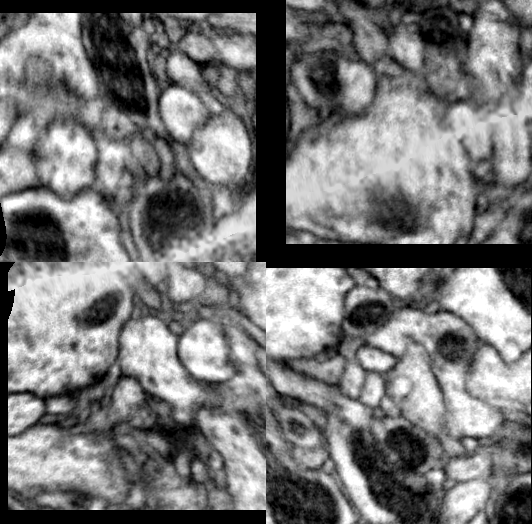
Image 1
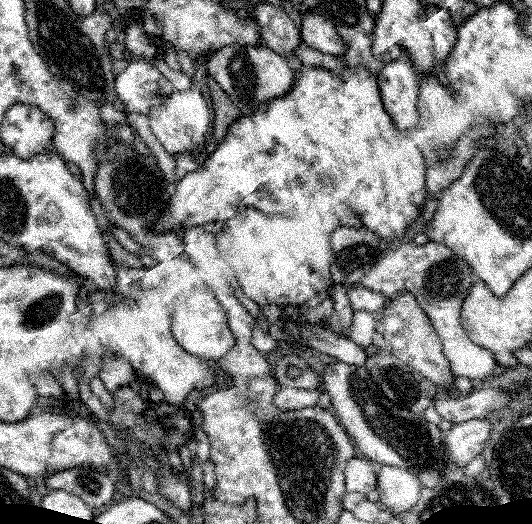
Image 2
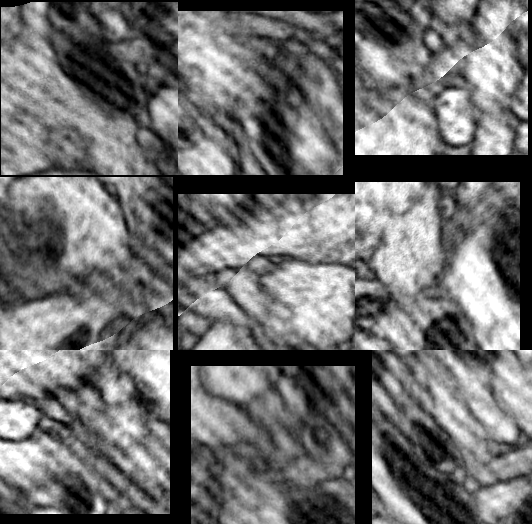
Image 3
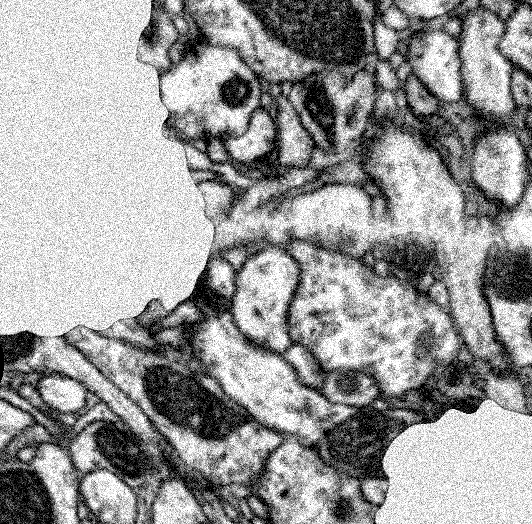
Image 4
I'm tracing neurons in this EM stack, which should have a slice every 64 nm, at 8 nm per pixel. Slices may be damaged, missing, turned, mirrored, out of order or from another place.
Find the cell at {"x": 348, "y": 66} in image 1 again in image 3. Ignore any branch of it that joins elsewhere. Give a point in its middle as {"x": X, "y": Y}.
{"x": 285, "y": 145}

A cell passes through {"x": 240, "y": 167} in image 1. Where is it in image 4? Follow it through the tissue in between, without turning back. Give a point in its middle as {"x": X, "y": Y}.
{"x": 258, "y": 143}

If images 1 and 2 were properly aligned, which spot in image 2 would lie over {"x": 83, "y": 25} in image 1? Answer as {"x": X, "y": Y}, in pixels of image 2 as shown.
{"x": 28, "y": 21}

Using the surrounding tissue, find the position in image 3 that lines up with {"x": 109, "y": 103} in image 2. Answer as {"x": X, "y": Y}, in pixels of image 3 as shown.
{"x": 143, "y": 125}

